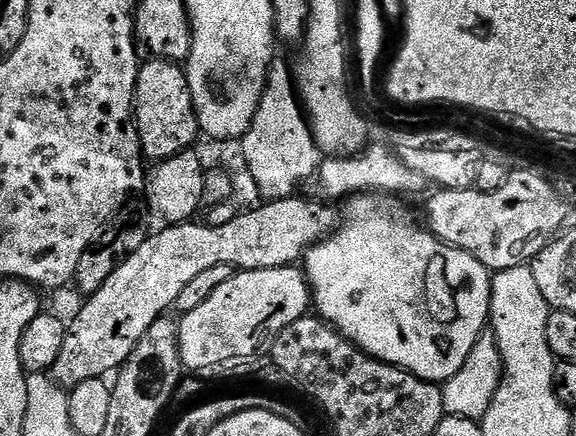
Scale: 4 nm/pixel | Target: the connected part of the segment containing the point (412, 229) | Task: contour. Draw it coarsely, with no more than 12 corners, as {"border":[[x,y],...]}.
{"border":[[356,194],[302,271],[368,356],[447,382],[492,276],[388,194]]}

